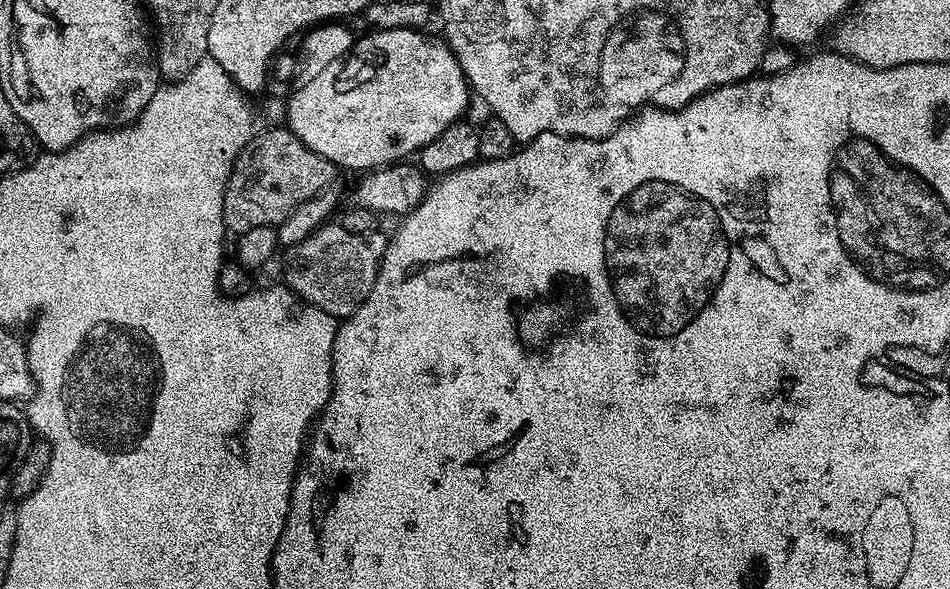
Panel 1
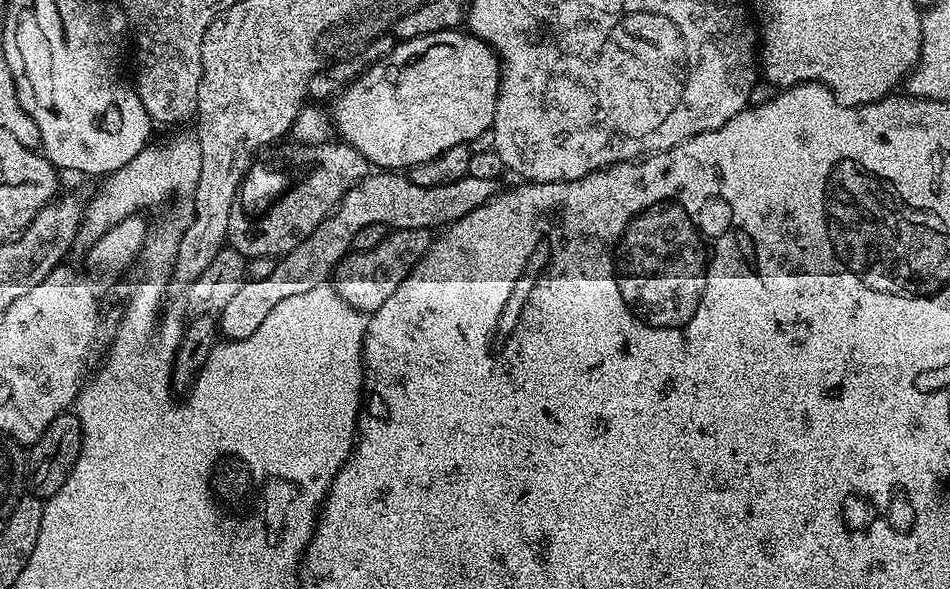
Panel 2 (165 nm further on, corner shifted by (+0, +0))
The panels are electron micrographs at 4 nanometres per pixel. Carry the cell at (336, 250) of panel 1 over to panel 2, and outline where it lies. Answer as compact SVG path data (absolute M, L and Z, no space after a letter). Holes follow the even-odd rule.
M397 228L389 231L388 236L382 238L382 242L378 242L378 246L374 246L374 250L349 252L344 261L336 267L334 273L336 292L347 304L354 306L359 312L365 314L376 312L378 306L382 306L382 302L386 302L386 298L390 298L390 294L394 294L394 290L398 290L398 286L402 286L402 282L414 270L417 262L428 253L428 247L432 245L433 239L433 233L427 228Z

